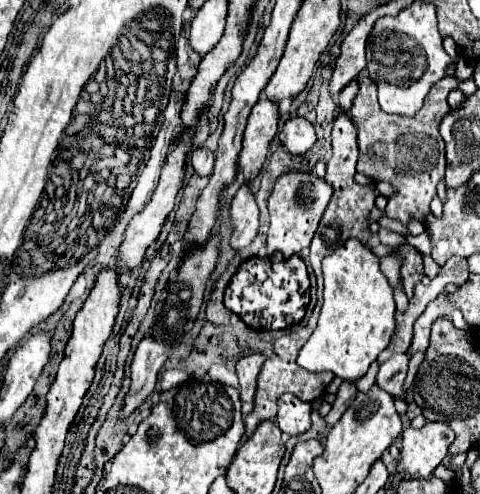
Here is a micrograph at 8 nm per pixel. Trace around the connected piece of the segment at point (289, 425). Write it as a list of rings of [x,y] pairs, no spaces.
[[[292,393],[278,399],[276,425],[286,435],[302,435],[310,429],[310,403],[292,397]]]

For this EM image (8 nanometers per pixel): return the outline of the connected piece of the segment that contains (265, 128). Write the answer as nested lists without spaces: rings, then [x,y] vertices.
[[[260,99],[248,117],[242,151],[238,157],[238,173],[242,173],[244,183],[250,183],[258,177],[264,159],[268,155],[270,141],[276,135],[276,129],[278,129],[278,105]]]

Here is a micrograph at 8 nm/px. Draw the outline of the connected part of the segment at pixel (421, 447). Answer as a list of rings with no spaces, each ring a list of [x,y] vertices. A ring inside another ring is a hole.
[[[426,421],[422,429],[404,429],[398,471],[410,473],[412,477],[430,477],[446,457],[452,441],[454,431],[446,423]]]

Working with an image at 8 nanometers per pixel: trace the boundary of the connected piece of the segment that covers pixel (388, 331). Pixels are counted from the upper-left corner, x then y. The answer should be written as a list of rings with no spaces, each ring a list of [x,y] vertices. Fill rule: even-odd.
[[[346,241],[336,253],[324,257],[324,303],[318,317],[318,327],[314,329],[308,343],[300,349],[296,363],[306,371],[330,371],[344,381],[356,381],[366,375],[368,367],[376,361],[376,357],[388,347],[390,337],[394,335],[394,297],[388,279],[380,271],[380,259],[358,241]]]

